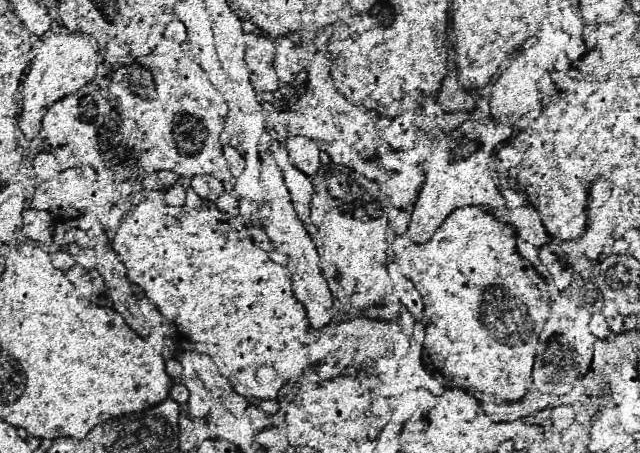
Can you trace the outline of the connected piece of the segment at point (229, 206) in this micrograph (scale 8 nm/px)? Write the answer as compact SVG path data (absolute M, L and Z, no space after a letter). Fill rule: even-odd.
M222 195L222 197L216 199L214 209L224 211L224 213L238 213L238 201L234 197L230 197L230 195Z

